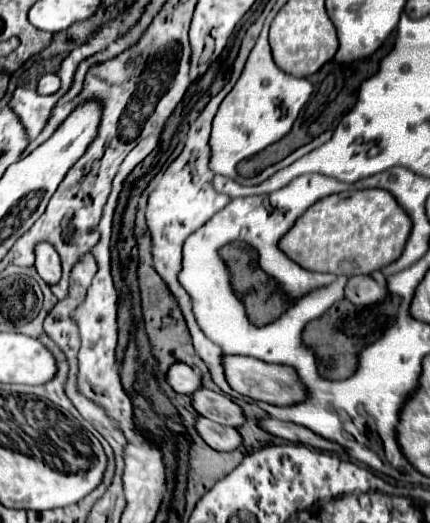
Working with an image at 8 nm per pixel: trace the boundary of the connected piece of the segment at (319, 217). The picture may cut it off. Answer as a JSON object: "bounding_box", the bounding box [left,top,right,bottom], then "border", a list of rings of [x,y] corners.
{"bounding_box":[280,189,412,277],"border":[[[384,189],[348,191],[314,203],[280,241],[280,249],[298,265],[318,273],[344,277],[370,275],[394,263],[412,233],[410,215]]]}

